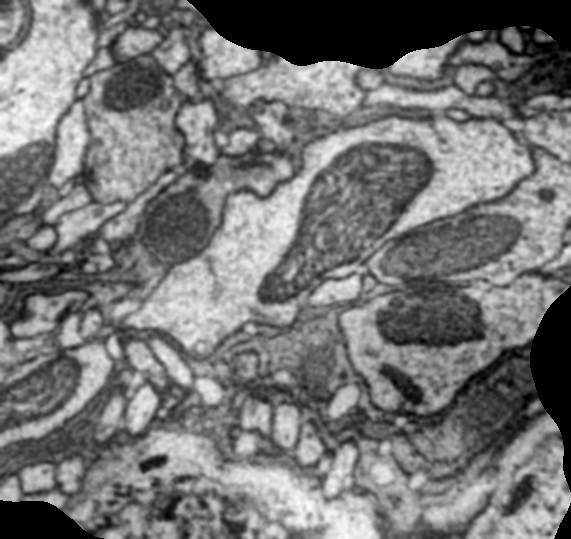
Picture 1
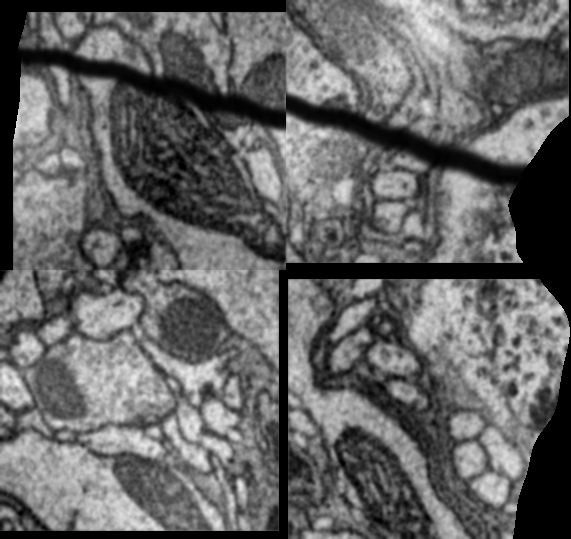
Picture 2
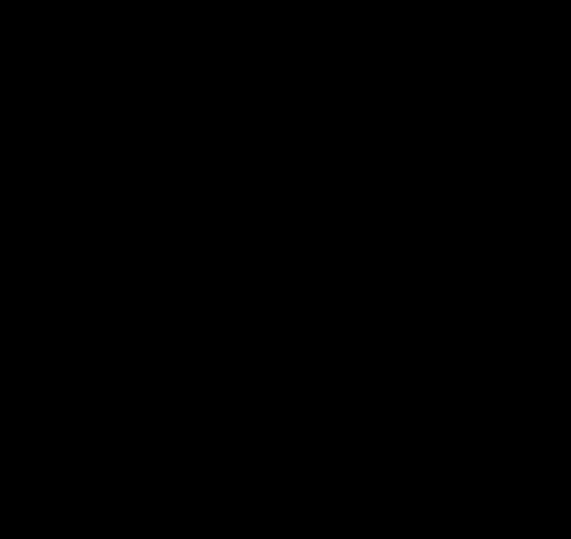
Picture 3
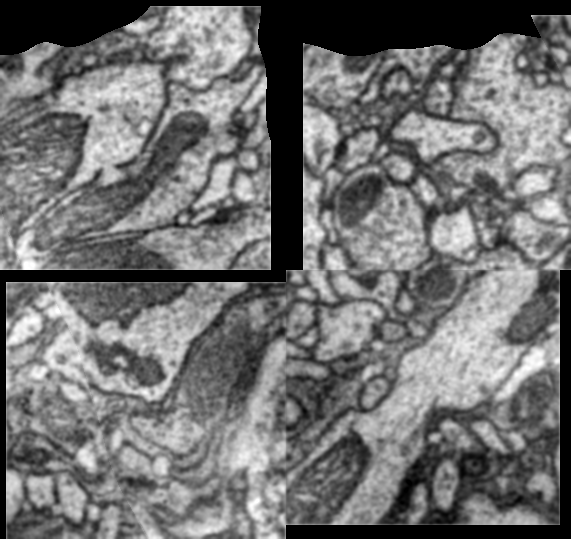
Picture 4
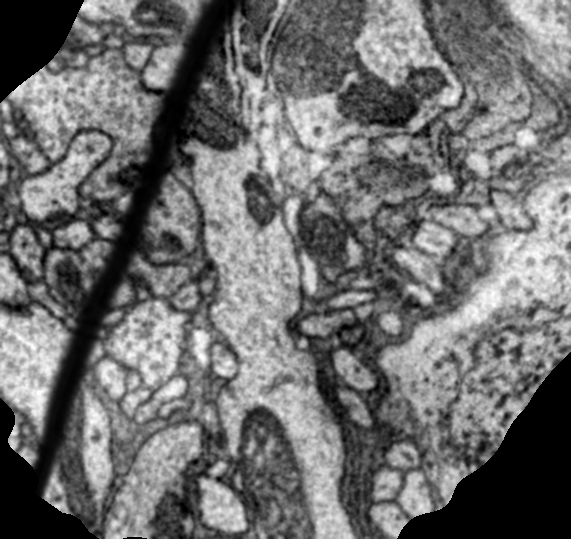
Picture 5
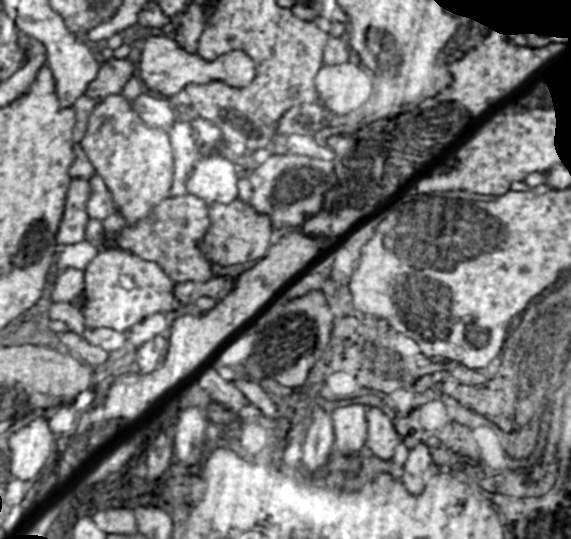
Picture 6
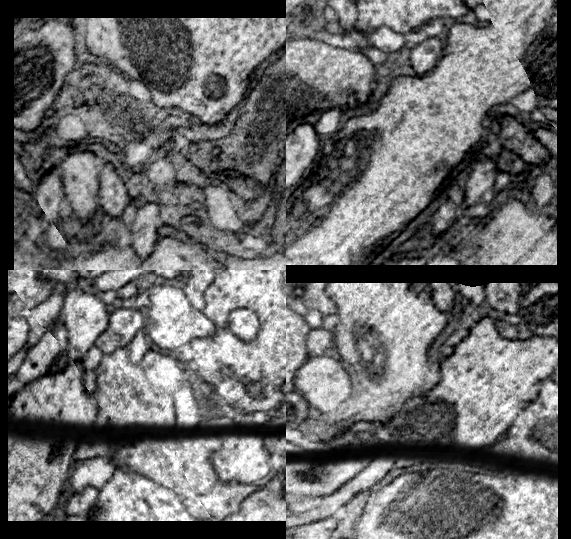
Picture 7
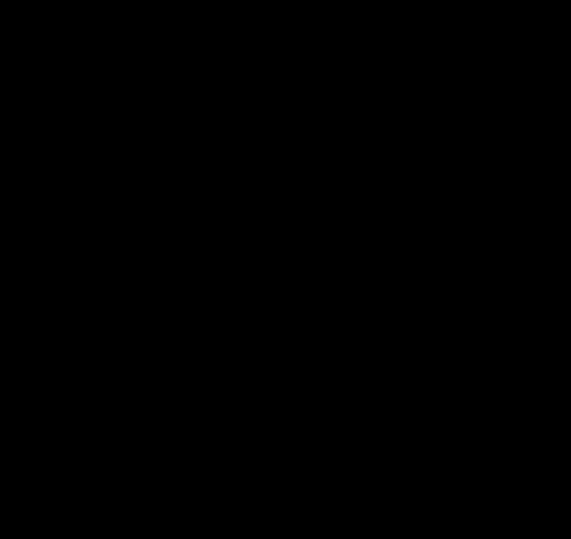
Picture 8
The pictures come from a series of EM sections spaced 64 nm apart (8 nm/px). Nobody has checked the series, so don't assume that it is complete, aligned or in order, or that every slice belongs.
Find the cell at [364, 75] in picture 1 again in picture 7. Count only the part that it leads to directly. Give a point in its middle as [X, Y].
[320, 340]

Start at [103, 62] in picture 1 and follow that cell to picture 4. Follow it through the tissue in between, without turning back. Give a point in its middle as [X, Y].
[333, 177]

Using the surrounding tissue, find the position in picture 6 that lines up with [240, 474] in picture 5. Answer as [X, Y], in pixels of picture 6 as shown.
[69, 437]

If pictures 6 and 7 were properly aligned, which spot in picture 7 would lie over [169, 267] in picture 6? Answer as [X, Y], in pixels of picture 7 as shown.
[183, 496]

